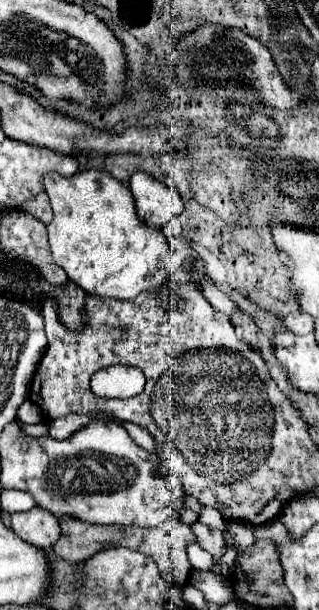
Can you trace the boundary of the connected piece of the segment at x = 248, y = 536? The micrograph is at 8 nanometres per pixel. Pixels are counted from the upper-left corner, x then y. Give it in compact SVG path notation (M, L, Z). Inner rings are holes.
M226 522L226 532L230 534L230 540L232 540L232 546L236 548L236 552L240 552L256 542L254 526L250 526L248 522Z

